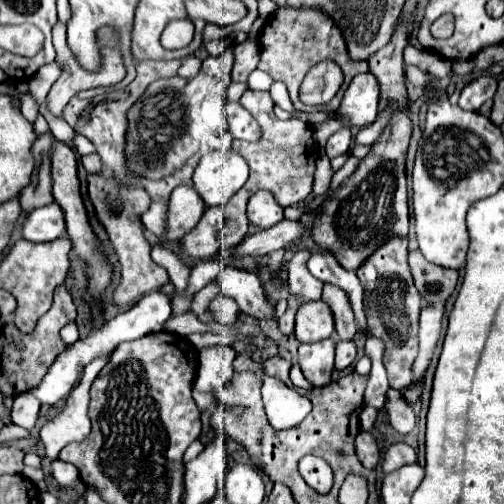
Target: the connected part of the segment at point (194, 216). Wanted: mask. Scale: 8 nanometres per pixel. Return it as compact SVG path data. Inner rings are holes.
M180 185L172 191L168 201L168 243L180 241L204 215L204 201L190 185Z

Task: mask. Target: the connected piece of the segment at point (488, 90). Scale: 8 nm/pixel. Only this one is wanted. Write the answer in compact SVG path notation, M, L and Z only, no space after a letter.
M480 75L476 79L472 79L460 93L458 105L464 111L478 111L482 107L484 101L492 99L494 93L498 89L498 79L492 75Z

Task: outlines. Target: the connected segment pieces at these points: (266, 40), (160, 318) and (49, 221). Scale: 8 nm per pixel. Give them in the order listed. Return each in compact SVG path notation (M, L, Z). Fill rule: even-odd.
M276 9L268 19L266 25L258 37L260 45L260 63L258 69L266 71L272 79L280 79L286 83L290 99L298 111L304 111L304 105L298 99L298 87L308 73L312 65L316 65L322 59L332 59L334 63L340 65L344 71L344 85L342 91L348 87L354 75L366 73L368 63L366 61L352 61L348 59L348 51L344 47L344 39L338 31L338 27L328 19L322 11L308 9L308 11L292 11L292 9Z
M152 291L152 293L146 293L140 301L136 301L128 311L116 315L114 319L110 319L108 323L104 323L100 329L94 329L92 333L88 333L84 339L78 339L74 345L70 345L66 351L62 351L56 361L50 365L48 373L42 377L42 381L32 387L28 393L34 395L40 403L46 403L46 405L56 405L60 403L64 397L70 395L70 391L74 389L78 377L80 377L80 371L90 365L94 359L98 357L106 357L110 355L118 343L122 341L132 341L132 339L138 339L142 335L148 335L148 333L158 333L162 331L162 325L164 321L170 317L172 309L170 309L170 299L162 293L162 291Z
M56 203L34 209L22 225L22 237L32 243L46 243L60 237L64 231L64 213Z

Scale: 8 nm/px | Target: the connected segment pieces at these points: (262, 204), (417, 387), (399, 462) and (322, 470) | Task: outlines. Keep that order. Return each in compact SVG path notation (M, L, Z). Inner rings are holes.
M258 191L248 201L248 221L258 229L268 229L282 219L282 207L274 201L272 193Z
M426 305L420 313L420 353L418 353L414 369L412 369L412 373L414 373L412 385L406 389L408 401L416 401L422 393L424 371L430 365L434 347L436 347L438 337L440 337L442 313L444 313L444 305Z
M394 443L394 445L390 445L390 449L384 455L382 469L384 469L384 473L392 473L410 463L416 463L416 451L406 443Z
M306 455L298 461L298 471L304 477L304 481L320 495L326 495L332 489L334 483L334 473L330 465L314 455Z

